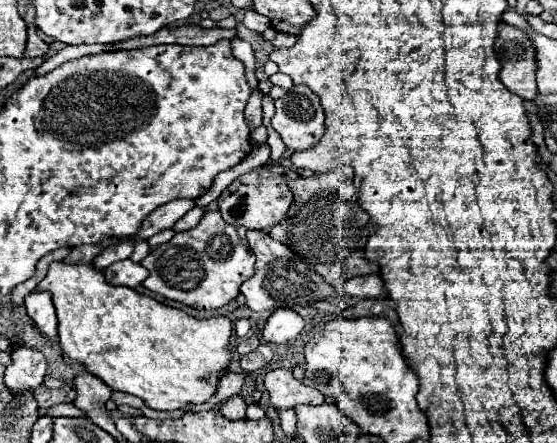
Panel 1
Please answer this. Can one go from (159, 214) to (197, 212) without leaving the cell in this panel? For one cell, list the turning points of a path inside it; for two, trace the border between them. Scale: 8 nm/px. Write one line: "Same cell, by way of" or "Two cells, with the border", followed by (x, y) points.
Two cells, with the border (172, 229), (173, 225), (181, 217), (184, 217), (196, 206)

